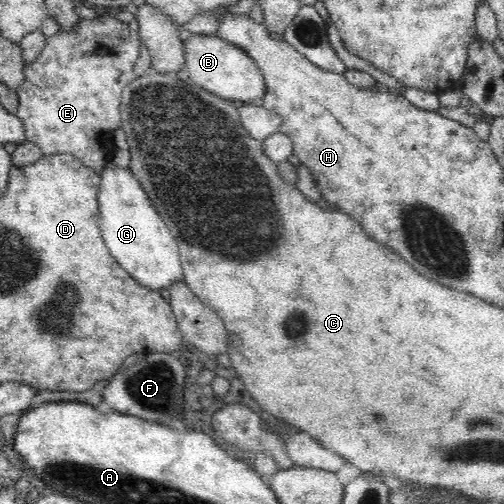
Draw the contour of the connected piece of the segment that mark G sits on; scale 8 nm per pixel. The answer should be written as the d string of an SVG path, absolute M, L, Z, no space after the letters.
M110 160L104 164L99 175L100 229L110 253L138 284L156 292L170 290L172 284L183 280L179 244L171 230L129 169L117 166Z

